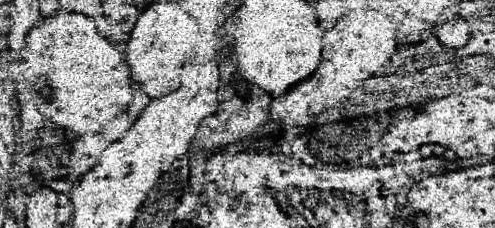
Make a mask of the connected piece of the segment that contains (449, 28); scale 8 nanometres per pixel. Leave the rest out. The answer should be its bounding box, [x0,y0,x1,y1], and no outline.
[437,17,471,49]

